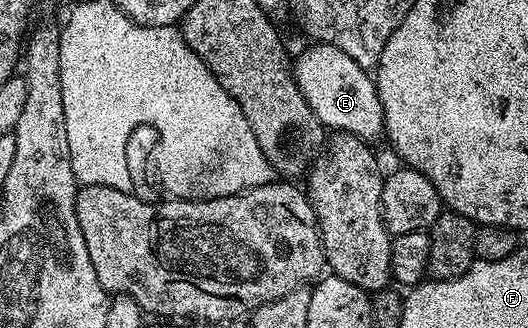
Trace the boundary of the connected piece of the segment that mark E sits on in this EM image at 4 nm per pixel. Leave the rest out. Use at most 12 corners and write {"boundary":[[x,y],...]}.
{"boundary":[[332,44],[294,57],[312,117],[336,133],[382,137],[368,69]]}

